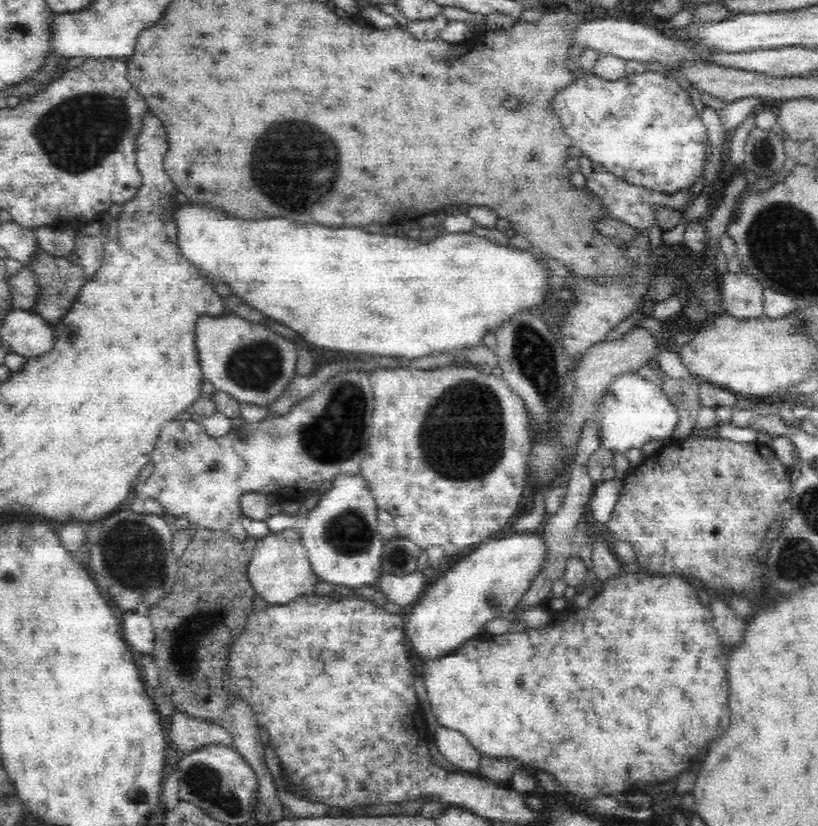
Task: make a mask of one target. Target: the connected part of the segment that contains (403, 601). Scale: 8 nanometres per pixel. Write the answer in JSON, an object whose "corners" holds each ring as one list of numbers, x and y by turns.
{"corners":[[422,571,412,572,408,576,396,576,384,573,381,576,381,592,388,600,399,604,405,610,413,607,419,598,424,594,428,578]]}

